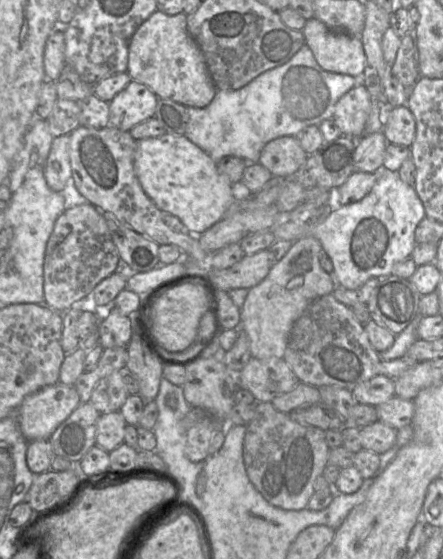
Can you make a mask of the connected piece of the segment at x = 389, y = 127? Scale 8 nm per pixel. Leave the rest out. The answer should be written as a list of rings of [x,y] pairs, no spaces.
[[[406,106],[391,109],[382,133],[389,144],[410,147],[416,135],[415,118],[411,111]]]

